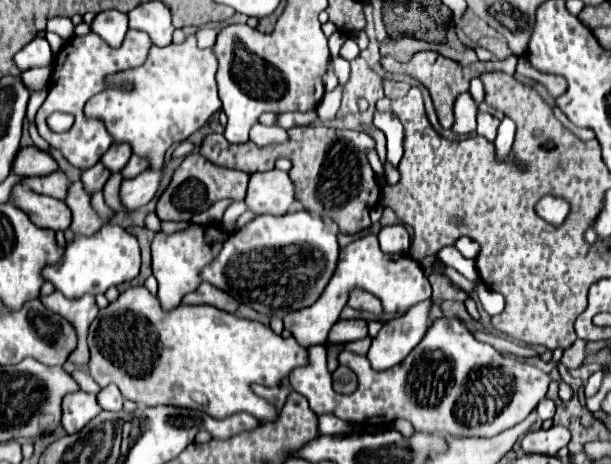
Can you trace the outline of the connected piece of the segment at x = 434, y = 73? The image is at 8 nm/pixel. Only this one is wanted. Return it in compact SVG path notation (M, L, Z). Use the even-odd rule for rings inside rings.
M418 52L418 56L414 56L410 62L398 66L398 72L420 80L430 90L430 96L434 100L434 108L438 112L438 120L440 120L440 124L444 128L452 128L452 124L454 124L454 102L456 102L458 94L468 92L470 80L478 78L484 72L498 72L498 70L502 70L506 74L514 74L514 70L516 70L516 56L510 56L510 58L502 60L502 62L500 60L496 60L496 62L476 62L470 68L464 68L464 66L452 62L452 60L446 60L444 56L438 56L436 52Z

